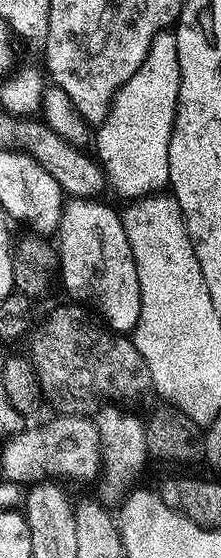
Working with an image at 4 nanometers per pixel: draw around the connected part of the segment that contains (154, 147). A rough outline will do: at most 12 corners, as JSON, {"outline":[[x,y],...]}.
{"outline":[[146,60],[94,134],[124,198],[168,186],[180,69]]}

